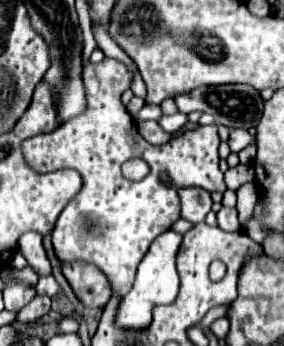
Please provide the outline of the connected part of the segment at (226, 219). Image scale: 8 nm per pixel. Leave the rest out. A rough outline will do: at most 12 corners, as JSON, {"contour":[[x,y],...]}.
{"contour":[[222,207],[218,227],[222,231],[240,231],[238,211]]}

